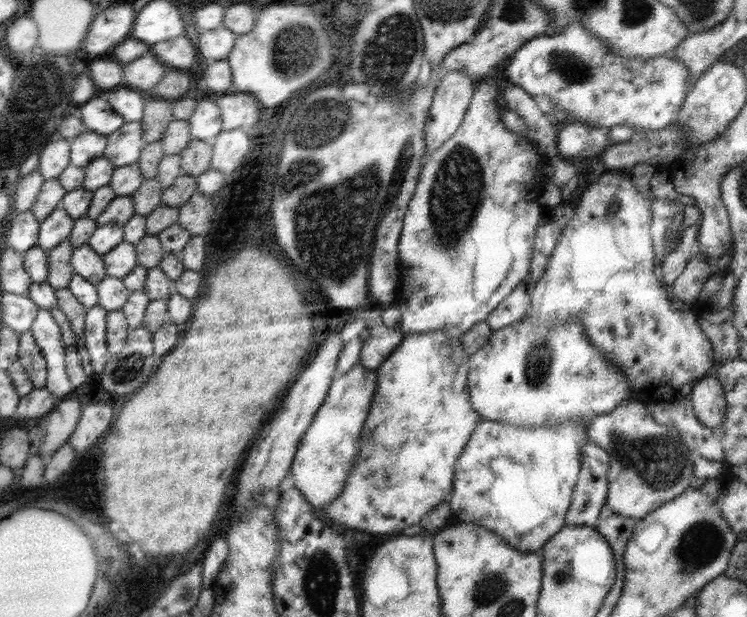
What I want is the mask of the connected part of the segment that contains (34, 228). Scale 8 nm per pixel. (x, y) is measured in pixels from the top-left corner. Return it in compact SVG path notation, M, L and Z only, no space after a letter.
M31 211L13 212L9 227L4 233L6 246L14 249L17 253L23 254L36 247L39 237L39 226L41 222L36 220Z

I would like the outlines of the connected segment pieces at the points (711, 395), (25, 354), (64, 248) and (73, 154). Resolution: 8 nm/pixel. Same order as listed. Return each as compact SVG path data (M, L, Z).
M714 372L694 383L688 399L697 419L707 428L716 428L723 424L726 412L724 395L722 385Z
M31 330L19 333L18 361L22 363L33 388L45 388L47 362L42 356L42 351L36 344Z
M66 239L47 253L48 276L45 281L52 288L67 288L71 276L74 276L71 263L73 249L71 242Z
M85 131L69 141L69 157L74 166L85 168L93 160L103 156L107 145L107 136Z

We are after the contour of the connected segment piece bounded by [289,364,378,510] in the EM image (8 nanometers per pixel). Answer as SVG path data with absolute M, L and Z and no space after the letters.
M361 364L354 365L346 374L337 375L327 392L327 397L319 405L310 426L298 441L291 467L295 487L306 497L306 500L317 510L323 510L327 504L341 495L345 480L354 466L358 454L357 440L360 436L363 422L370 410L372 395L378 384L375 369L366 368Z

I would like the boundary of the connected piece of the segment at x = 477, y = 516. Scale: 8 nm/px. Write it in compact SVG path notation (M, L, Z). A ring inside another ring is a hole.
M581 416L581 418L575 418L575 420L563 420L563 422L555 422L555 424L543 424L542 426L512 426L507 422L495 422L494 420L486 420L481 418L478 423L476 430L472 433L468 444L464 447L462 454L458 457L457 463L455 464L455 475L453 480L453 487L447 496L446 501L450 505L452 519L458 521L464 521L464 523L471 523L483 527L486 530L500 536L510 547L516 548L516 550L522 553L538 553L541 552L541 548L544 544L555 536L562 527L565 526L565 516L568 512L570 503L572 502L572 493L574 492L574 485L577 483L579 472L581 469L581 446L588 442L588 440L582 439L584 433L580 435L578 428L585 428L591 421L591 416ZM492 462L498 462L498 468L490 468Z

